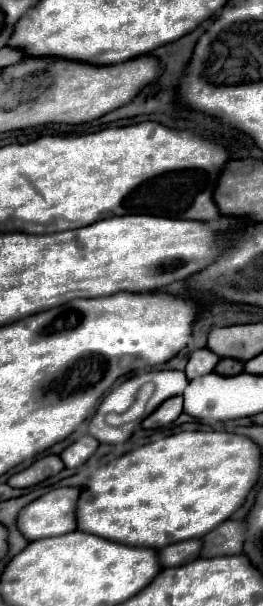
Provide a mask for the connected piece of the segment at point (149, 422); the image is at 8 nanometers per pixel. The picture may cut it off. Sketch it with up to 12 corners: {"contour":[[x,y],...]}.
{"contour":[[182,397],[164,401],[142,421],[144,429],[158,429],[178,419]]}

